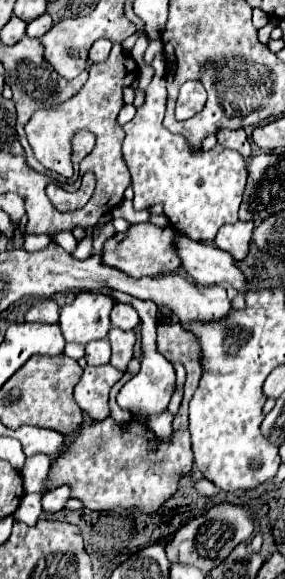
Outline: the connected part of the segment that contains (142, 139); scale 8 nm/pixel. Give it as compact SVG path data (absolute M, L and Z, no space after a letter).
M157 55L151 63L155 67L155 77L145 93L145 105L137 109L137 115L123 127L125 129L125 141L123 141L123 157L131 171L131 182L134 191L133 207L135 210L149 210L152 206L161 203L164 214L171 225L189 235L191 239L199 243L213 243L217 229L227 223L235 223L237 211L241 205L243 187L247 181L247 159L239 155L237 151L229 151L221 145L213 147L211 151L197 151L191 153L187 141L183 135L175 135L169 129L163 127L165 117L165 101L167 101L167 89L165 89L165 63L163 55Z

